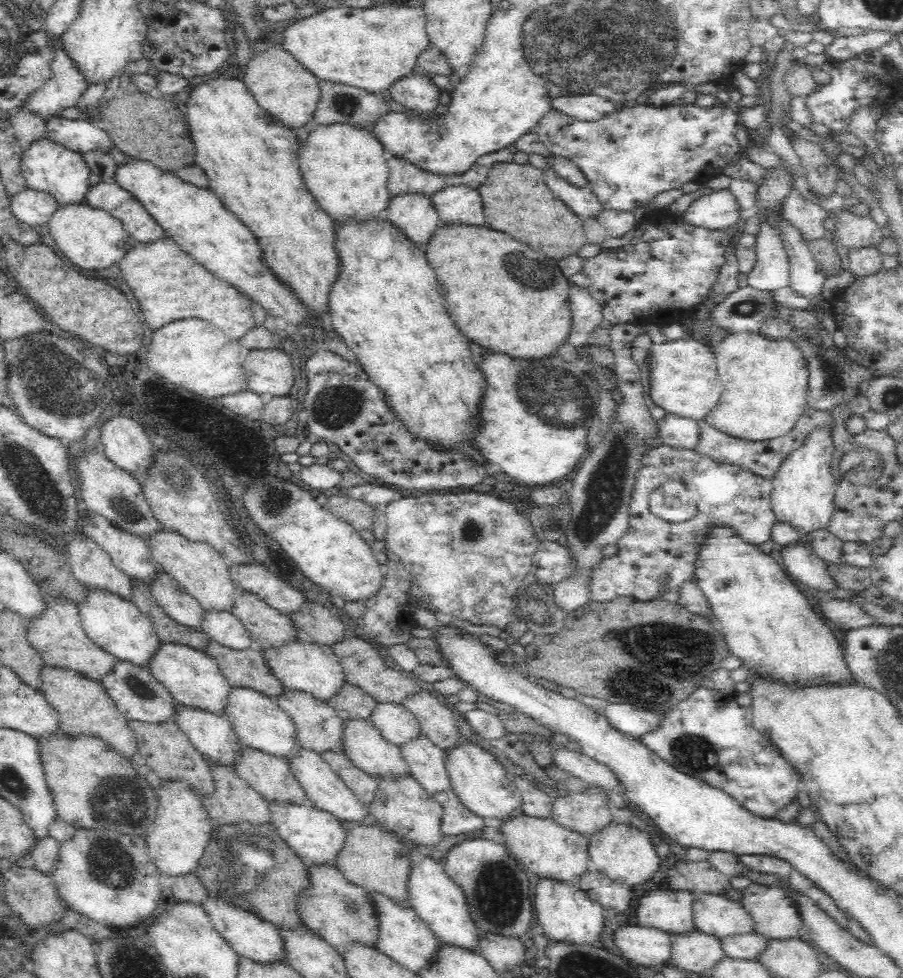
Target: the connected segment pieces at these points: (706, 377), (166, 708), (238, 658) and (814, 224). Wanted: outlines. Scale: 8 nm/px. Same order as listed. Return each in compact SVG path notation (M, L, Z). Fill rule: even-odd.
M678 338L654 344L650 353L650 396L666 412L692 418L695 421L718 404L722 388L716 372L716 358L704 344L697 340Z
M117 659L99 681L126 719L159 723L170 719L174 712L176 702L164 685L154 678L146 663L134 664L128 660Z
M209 637L204 652L216 660L221 673L232 687L253 688L269 697L282 692L283 687L270 672L262 652L252 648L228 648Z
M796 187L783 205L783 218L801 234L801 242L824 237L827 211L822 206L804 198Z

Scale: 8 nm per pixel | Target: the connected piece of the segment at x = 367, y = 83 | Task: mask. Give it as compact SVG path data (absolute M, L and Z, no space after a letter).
M378 4L368 8L342 6L322 9L319 14L303 18L282 32L277 43L312 71L319 80L340 82L373 93L389 91L398 80L403 80L407 75L419 71L419 57L433 48L428 37L423 7Z

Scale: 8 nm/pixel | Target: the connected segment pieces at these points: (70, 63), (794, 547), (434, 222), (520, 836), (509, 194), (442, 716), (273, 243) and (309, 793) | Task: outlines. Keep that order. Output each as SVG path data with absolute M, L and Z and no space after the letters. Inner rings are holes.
M60 39L56 42L54 58L49 62L49 71L52 76L48 82L21 107L48 118L58 115L65 108L76 106L82 92L90 86L84 71L69 56Z
M803 540L782 545L780 557L784 568L800 582L820 592L831 592L835 582L826 573L826 564L822 561L811 544Z
M401 192L391 195L384 216L392 221L411 241L425 246L433 230L440 224L431 195L422 192Z
M514 810L501 820L499 832L504 836L509 852L522 860L522 866L528 868L528 872L534 872L539 877L570 881L587 871L588 836L566 828L551 816L528 816Z
M495 163L488 172L486 182L478 186L486 212L484 226L508 232L522 244L544 252L552 260L576 255L584 244L589 244L583 229L583 220L560 198L552 196L542 176L543 172L530 164Z
M421 688L401 703L414 714L421 732L436 746L446 750L461 740L453 712L430 692Z
M210 78L192 88L186 104L183 105L183 113L184 106L184 122L195 145L195 164L207 174L210 181L208 189L252 230L262 244L268 260L266 264L272 267L272 271L316 311L316 316L326 312L329 288L336 280L339 267L333 247L334 220L318 204L300 174L298 162L303 143L298 140L293 128L260 107L240 78Z
M298 747L295 753L288 755L286 759L289 769L292 771L294 778L296 778L296 783L305 792L308 801L314 803L316 807L334 814L336 818L345 822L346 825L354 822L363 822L364 818L368 816L367 807L361 802L358 802L353 792L345 786L345 783L330 768L330 765L324 762L319 752Z

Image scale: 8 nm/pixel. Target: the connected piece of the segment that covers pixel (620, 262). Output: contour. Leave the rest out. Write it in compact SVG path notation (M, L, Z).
M652 211L647 214L640 223L637 224L636 232L634 232L634 238L630 238L624 246L618 248L610 248L610 250L601 250L596 256L583 259L582 268L580 272L576 272L575 275L567 277L567 279L578 288L585 292L598 303L600 314L602 319L606 322L611 322L612 325L615 324L636 324L636 325L646 325L650 324L665 324L671 323L672 321L680 320L688 315L695 312L698 304L707 300L708 294L710 292L710 287L717 281L718 275L720 274L720 268L726 262L726 254L728 246L730 246L732 240L730 238L730 232L728 230L712 230L703 226L696 226L690 223L686 223L682 216L675 216L670 213L670 211Z

